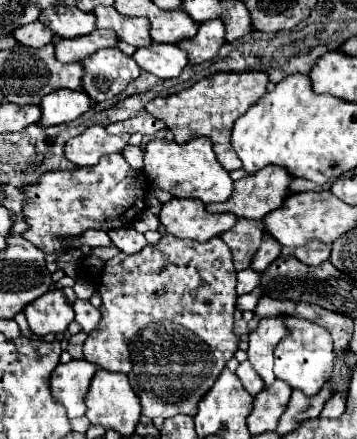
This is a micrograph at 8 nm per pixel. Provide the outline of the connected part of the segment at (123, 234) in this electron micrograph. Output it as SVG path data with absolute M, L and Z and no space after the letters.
M134 227L114 229L114 231L110 231L108 235L110 235L112 243L114 243L120 251L124 251L124 253L128 253L128 255L138 253L138 251L146 245L144 235L142 235L142 233L138 233Z

